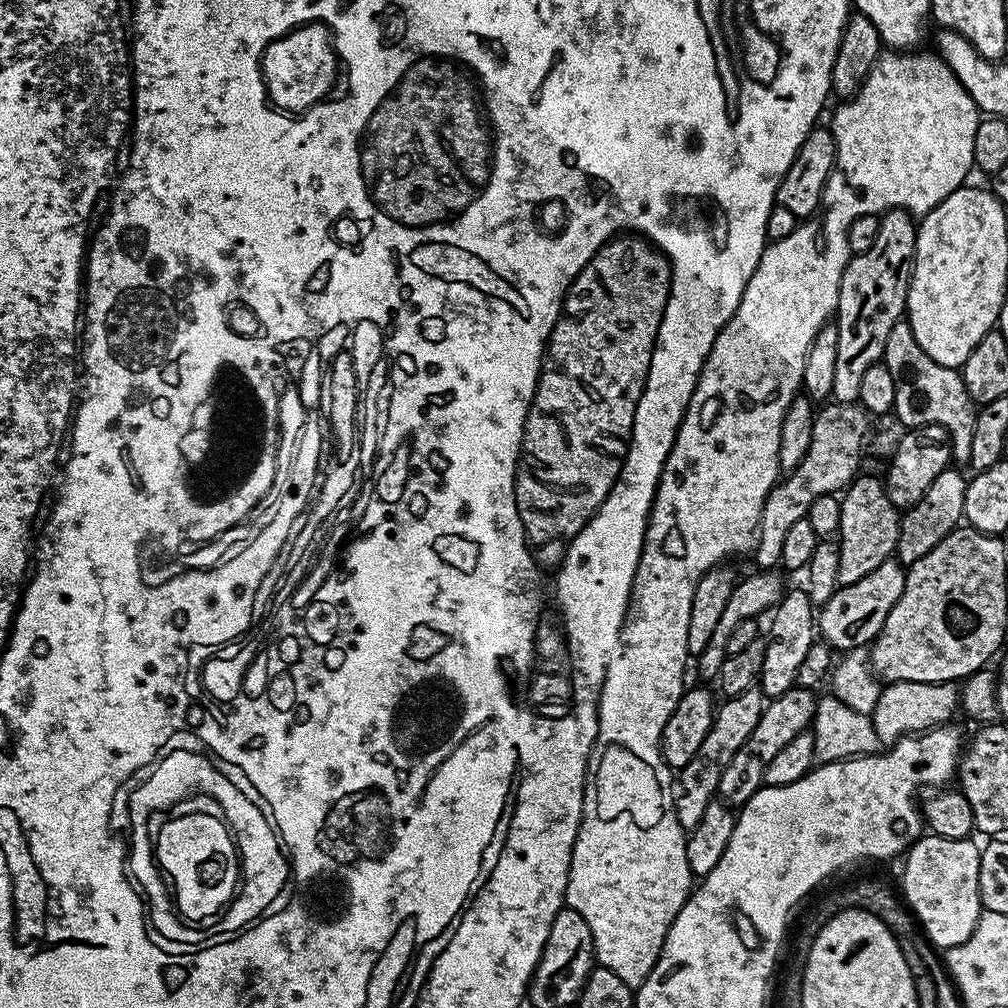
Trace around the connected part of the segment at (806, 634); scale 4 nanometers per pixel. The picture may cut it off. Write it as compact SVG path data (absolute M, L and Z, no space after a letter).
M803 587L785 591L779 602L771 609L772 625L766 628L766 632L772 635L766 643L766 658L764 669L758 681L758 687L765 697L771 698L786 694L796 687L798 678L798 666L806 659L810 646L818 636L818 616L814 611L814 605L810 602L807 591Z

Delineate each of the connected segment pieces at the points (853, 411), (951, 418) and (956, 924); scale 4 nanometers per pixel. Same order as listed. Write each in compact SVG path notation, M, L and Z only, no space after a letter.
M828 402L821 408L815 413L810 446L801 464L777 482L762 506L760 527L756 529L754 541L757 569L772 570L780 564L786 533L790 526L794 526L794 522L807 517L810 502L814 502L814 498L839 493L847 488L860 472L862 453L870 432L869 413L865 412L859 403Z
M904 318L897 322L886 338L882 363L894 378L894 415L904 423L905 429L929 426L944 429L952 445L952 460L957 465L967 465L978 408L966 390L963 375L955 368L934 362L934 358L918 346L918 338L914 338L914 330Z
M924 834L906 853L903 899L914 913L919 927L920 924L924 927L925 934L941 950L966 942L982 911L978 894L981 845L974 841L972 838L951 840Z

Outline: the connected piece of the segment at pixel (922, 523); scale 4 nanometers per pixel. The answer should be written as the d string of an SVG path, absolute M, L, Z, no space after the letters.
M949 466L930 482L930 490L918 498L918 502L913 508L907 509L901 515L900 529L898 530L898 542L894 553L895 559L899 560L901 565L910 566L918 562L918 558L926 558L942 538L946 538L952 531L961 527L964 520L964 507L966 506L966 486L968 480L960 472L961 469L956 466Z

